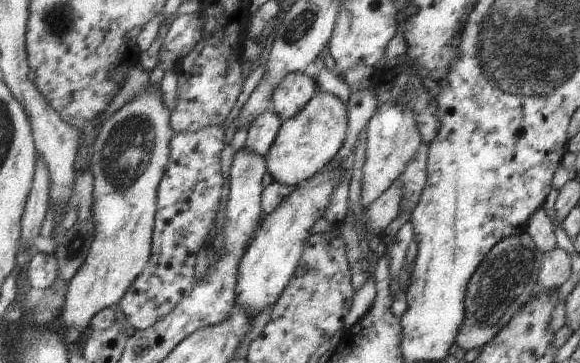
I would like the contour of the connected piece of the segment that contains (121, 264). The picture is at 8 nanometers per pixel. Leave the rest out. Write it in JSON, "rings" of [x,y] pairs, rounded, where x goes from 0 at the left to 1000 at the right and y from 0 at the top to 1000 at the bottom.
{"rings":[[[253,234],[243,253],[178,339],[155,405],[152,466],[164,496],[159,609],[167,625],[153,708],[117,785],[105,862],[114,904],[128,901],[138,915],[157,904],[157,882],[172,857],[203,837],[214,821],[234,769],[247,758],[262,711],[267,606],[274,581],[274,518],[295,449],[295,391],[303,366],[295,344],[295,306],[274,240]]]}

